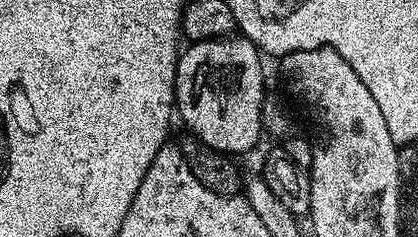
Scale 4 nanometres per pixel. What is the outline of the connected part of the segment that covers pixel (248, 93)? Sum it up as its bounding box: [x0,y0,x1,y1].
[174,34,266,154]

